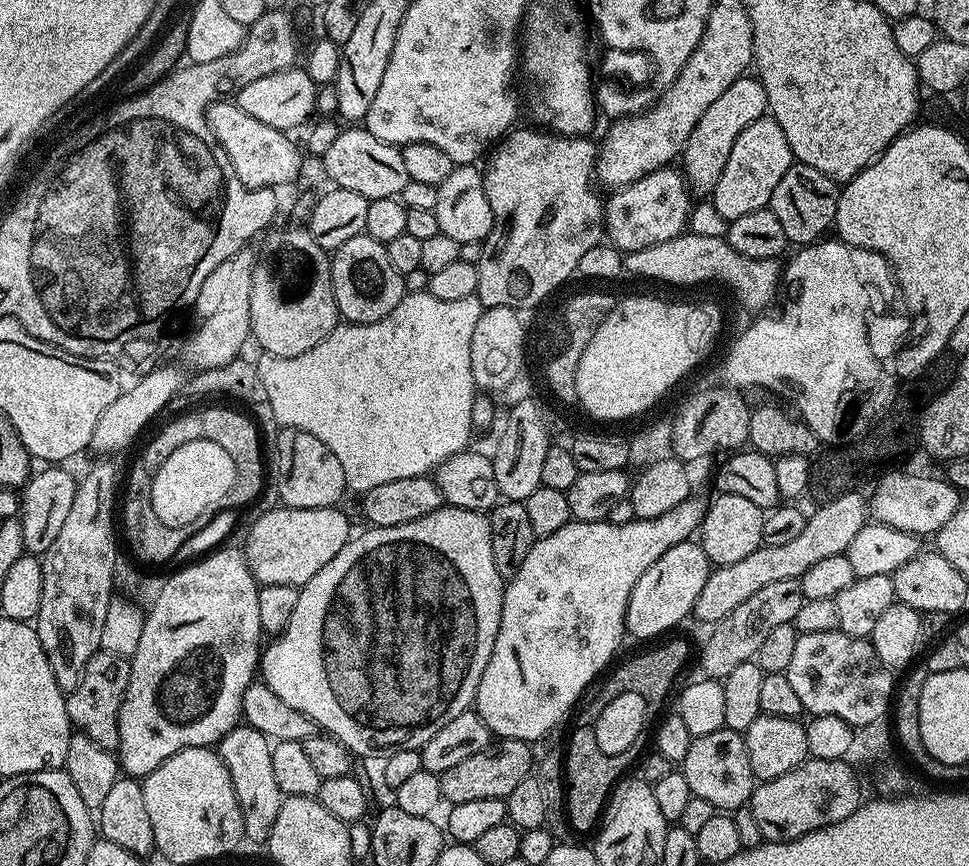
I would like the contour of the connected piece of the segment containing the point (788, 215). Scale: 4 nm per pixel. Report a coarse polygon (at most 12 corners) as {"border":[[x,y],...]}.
{"border":[[794,162],[770,207],[789,245],[835,225],[837,181]]}

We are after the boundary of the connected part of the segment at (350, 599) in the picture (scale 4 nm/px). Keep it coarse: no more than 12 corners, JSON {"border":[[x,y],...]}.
{"border":[[485,513],[353,535],[263,683],[357,757],[473,707]]}

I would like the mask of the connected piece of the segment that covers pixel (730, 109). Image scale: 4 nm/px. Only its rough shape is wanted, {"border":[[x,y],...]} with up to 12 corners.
{"border":[[745,74],[690,134],[682,171],[710,194],[738,134],[768,112],[762,82]]}

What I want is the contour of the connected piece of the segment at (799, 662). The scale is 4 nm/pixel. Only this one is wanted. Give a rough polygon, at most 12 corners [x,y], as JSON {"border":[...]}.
{"border":[[800,634],[786,674],[813,717],[889,715],[893,669],[871,639]]}

